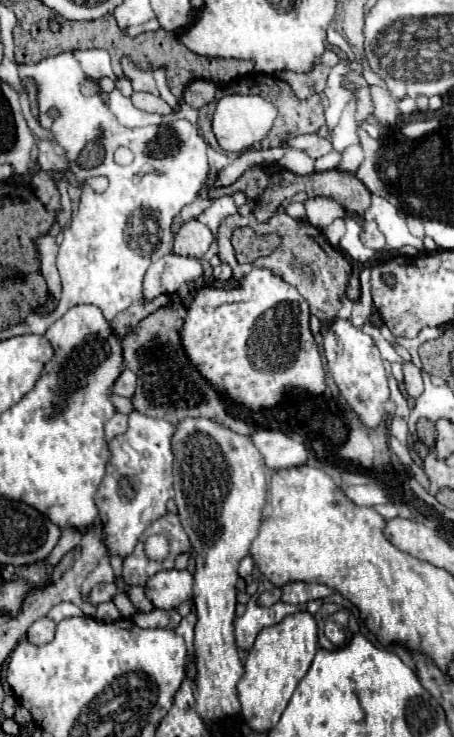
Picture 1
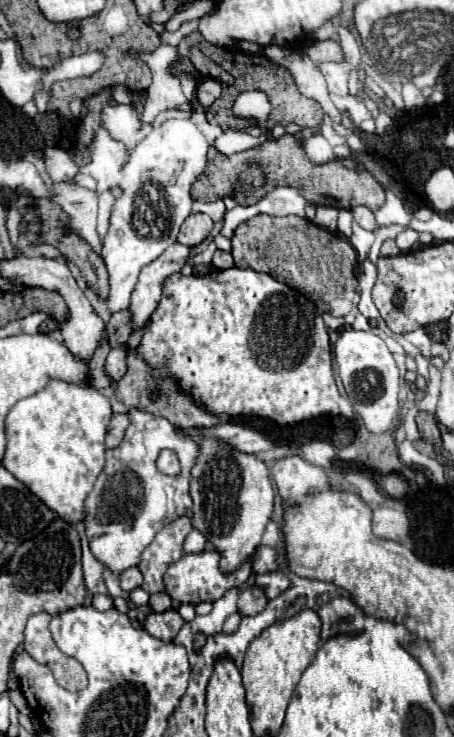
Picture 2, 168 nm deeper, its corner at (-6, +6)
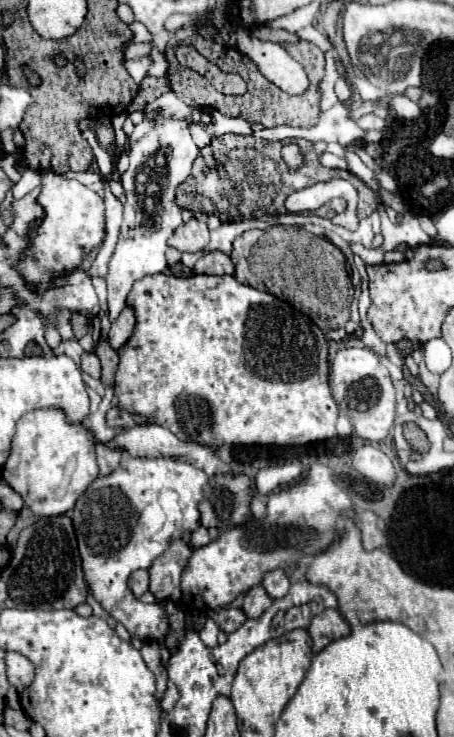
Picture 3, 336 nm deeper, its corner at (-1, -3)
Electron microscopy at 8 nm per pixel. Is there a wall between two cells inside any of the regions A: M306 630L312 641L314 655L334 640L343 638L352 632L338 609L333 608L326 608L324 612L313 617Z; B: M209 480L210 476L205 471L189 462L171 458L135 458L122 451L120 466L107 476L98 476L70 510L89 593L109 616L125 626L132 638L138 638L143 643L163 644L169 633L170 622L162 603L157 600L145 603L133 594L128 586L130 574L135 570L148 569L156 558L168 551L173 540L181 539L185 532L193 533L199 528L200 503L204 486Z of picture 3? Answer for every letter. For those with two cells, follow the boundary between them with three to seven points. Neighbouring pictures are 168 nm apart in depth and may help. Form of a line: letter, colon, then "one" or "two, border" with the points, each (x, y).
A: one
B: one

